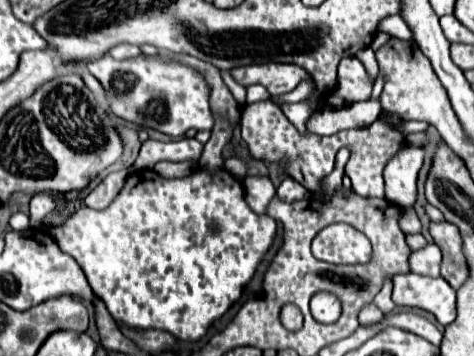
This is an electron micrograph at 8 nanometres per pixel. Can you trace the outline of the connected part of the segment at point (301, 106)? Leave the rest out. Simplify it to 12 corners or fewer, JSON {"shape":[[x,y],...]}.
{"shape":[[307,101],[280,106],[288,120],[306,132],[313,114]]}

